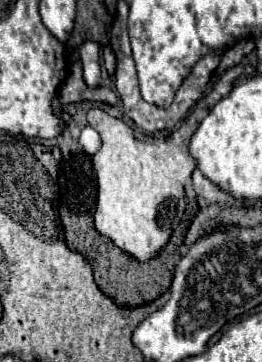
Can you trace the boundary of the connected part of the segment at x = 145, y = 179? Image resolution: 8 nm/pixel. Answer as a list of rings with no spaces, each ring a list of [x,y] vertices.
[[[201,99],[189,119],[185,119],[183,127],[175,129],[167,141],[137,133],[127,123],[101,109],[91,109],[87,113],[89,125],[103,141],[101,149],[93,155],[93,169],[97,173],[95,229],[137,261],[149,261],[163,249],[171,237],[173,217],[185,209],[183,187],[195,169],[195,159],[189,155],[187,147],[193,131],[197,131],[207,113],[209,105]]]

